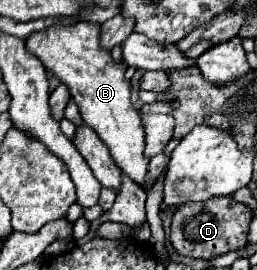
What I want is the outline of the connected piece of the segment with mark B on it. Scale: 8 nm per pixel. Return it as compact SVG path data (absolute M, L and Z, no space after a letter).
M75 23L75 25L53 25L47 31L33 33L27 39L27 49L53 71L71 91L73 101L79 107L83 121L99 135L107 145L117 167L137 185L149 183L149 159L145 157L145 131L141 125L139 111L131 103L129 81L125 79L125 61L115 61L111 51L99 45L101 25L99 23Z

